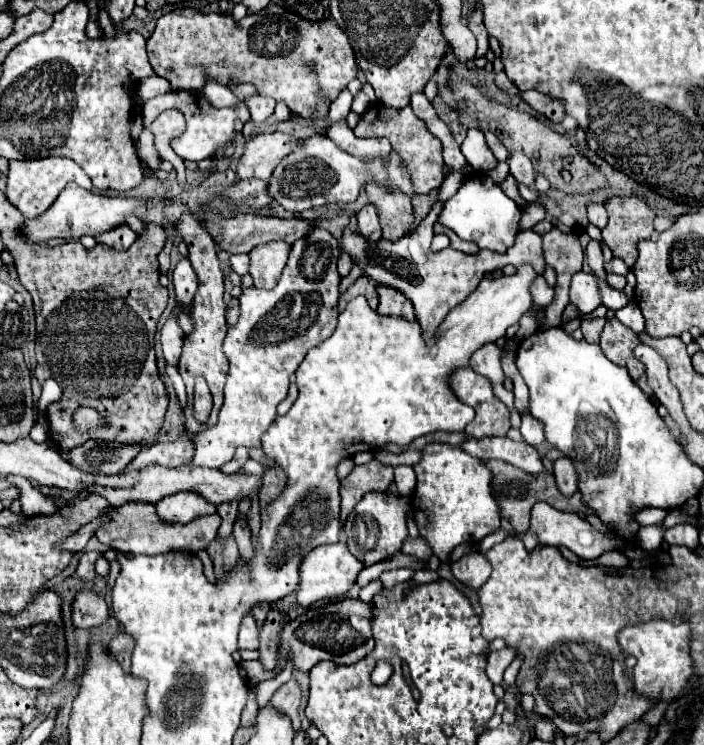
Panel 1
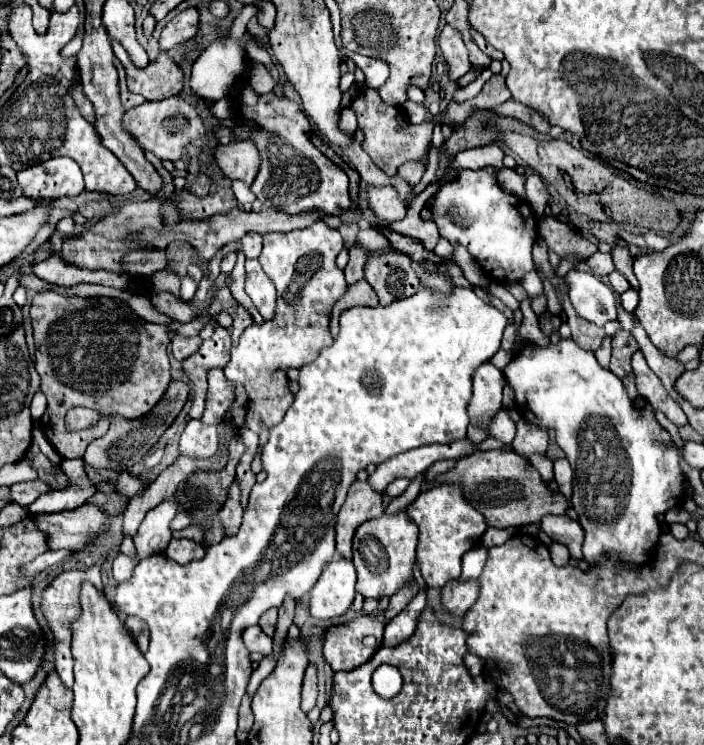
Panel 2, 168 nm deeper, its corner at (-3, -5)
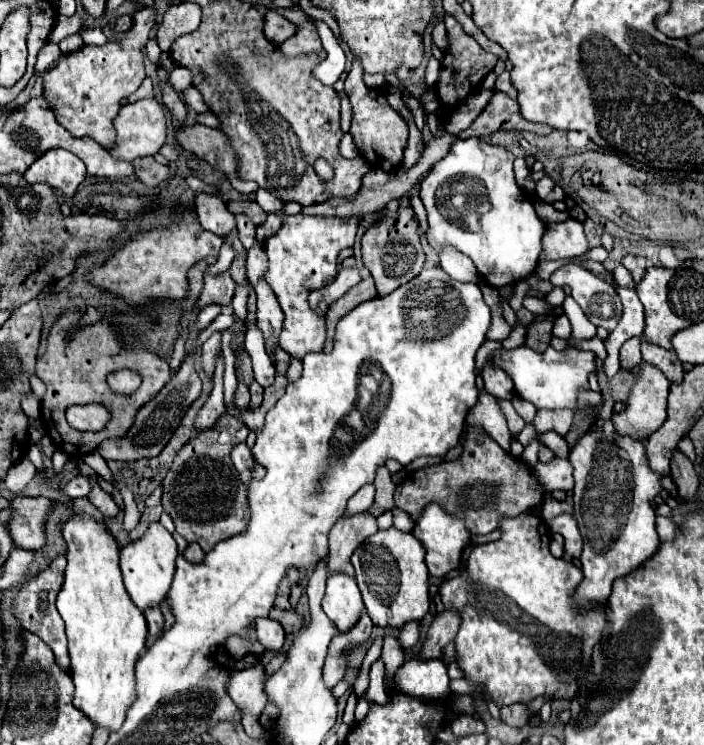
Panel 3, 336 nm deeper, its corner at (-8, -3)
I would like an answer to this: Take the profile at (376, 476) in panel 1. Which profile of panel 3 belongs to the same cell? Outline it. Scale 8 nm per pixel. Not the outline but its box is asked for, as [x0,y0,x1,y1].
[329,511,377,575]

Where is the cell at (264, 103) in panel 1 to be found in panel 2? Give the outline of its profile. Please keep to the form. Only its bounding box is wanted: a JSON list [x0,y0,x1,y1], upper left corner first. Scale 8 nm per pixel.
[236,93,350,215]

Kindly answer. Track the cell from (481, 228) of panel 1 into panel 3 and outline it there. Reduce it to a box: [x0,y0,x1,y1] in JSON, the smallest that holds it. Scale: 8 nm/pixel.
[421,137,545,287]

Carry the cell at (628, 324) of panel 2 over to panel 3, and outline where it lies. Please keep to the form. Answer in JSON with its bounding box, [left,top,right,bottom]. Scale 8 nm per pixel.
[641,341,683,383]

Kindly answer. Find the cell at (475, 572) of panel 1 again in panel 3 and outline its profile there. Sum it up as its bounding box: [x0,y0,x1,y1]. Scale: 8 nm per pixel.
[417,611,459,659]

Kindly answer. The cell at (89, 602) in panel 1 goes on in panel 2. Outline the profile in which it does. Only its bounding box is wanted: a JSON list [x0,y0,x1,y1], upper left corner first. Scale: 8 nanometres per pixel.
[42,561,104,689]

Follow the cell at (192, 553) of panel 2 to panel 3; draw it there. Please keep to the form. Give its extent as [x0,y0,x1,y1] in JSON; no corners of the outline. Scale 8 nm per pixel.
[183,543,205,563]

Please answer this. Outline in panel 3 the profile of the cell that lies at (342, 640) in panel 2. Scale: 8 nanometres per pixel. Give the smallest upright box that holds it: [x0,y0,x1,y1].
[342,687,357,727]

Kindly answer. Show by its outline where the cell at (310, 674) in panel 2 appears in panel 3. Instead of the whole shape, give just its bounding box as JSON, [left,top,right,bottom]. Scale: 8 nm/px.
[325,611,373,687]

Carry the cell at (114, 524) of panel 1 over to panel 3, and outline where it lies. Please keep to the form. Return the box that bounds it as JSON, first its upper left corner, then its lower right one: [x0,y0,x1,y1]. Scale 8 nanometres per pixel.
[7,495,53,549]

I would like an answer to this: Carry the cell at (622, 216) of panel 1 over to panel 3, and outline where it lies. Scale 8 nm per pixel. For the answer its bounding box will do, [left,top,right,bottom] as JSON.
[623,255,647,283]

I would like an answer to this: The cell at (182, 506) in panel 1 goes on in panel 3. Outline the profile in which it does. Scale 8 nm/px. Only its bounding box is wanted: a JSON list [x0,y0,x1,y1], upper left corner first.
[121,523,179,611]

